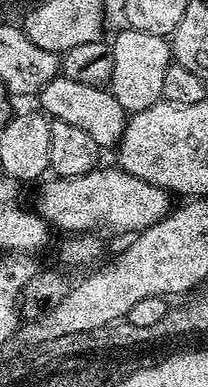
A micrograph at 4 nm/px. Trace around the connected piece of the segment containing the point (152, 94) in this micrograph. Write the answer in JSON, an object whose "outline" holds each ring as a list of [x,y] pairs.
{"outline":[[[123,29],[111,40],[114,73],[110,90],[118,97],[118,105],[129,113],[150,109],[162,100],[162,84],[166,69],[173,63],[172,44],[165,36]]]}

